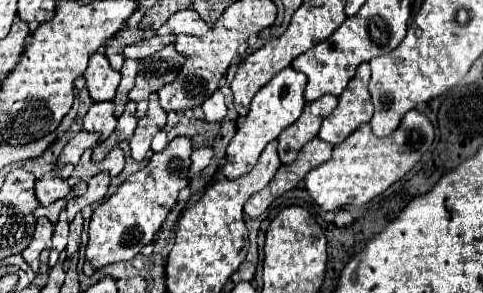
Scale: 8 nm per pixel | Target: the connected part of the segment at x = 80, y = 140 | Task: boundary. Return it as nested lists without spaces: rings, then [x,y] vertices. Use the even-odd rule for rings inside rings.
[[[87,131],[77,133],[77,135],[75,135],[67,145],[65,145],[65,149],[61,151],[59,161],[57,161],[57,167],[59,167],[59,169],[63,169],[67,163],[77,165],[77,163],[79,163],[81,153],[83,153],[85,149],[95,147],[97,143],[99,143],[99,135],[97,135],[97,133],[87,133]]]

